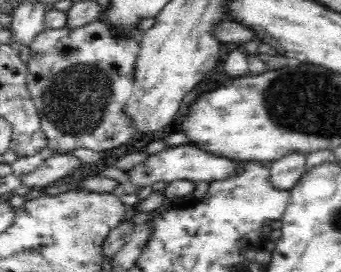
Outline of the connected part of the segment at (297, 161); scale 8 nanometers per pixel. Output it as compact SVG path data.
M289 154L268 164L267 178L273 187L283 190L293 188L305 174L307 154Z

